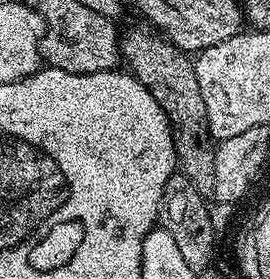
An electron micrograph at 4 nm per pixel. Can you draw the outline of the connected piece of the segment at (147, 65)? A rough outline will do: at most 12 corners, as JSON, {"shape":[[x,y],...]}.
{"shape":[[153,29],[120,34],[125,69],[160,104],[177,169],[214,192],[215,145],[191,55]]}

